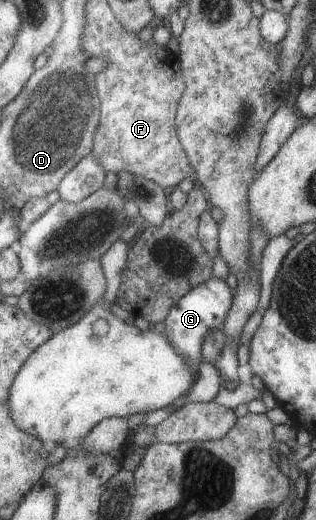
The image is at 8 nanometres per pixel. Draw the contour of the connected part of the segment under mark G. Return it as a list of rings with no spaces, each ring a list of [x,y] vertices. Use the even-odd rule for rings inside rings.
[[[211,276],[204,283],[193,287],[182,297],[176,300],[166,317],[163,319],[164,332],[162,335],[174,348],[174,351],[183,358],[183,361],[197,373],[201,357],[201,345],[204,338],[211,330],[223,329],[232,297],[224,280]]]

